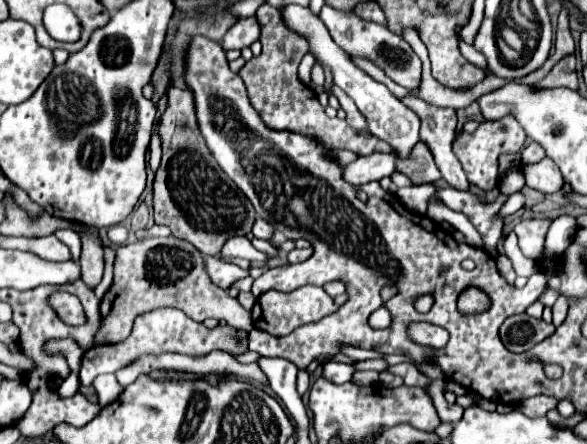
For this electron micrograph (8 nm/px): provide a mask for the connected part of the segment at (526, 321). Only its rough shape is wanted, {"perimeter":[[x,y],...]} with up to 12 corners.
{"perimeter":[[528,314],[504,320],[500,338],[520,354],[552,336],[554,324]]}

